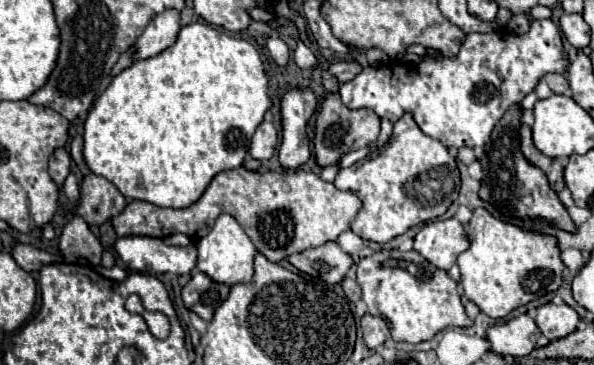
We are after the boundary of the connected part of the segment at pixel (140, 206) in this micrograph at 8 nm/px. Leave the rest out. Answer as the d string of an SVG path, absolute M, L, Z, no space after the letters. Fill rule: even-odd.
M240 166L236 170L216 174L204 196L188 208L158 208L142 200L132 200L110 222L118 236L140 234L166 238L170 234L182 232L196 242L212 230L218 214L228 212L240 222L258 252L262 252L272 262L280 262L296 252L336 240L344 230L350 228L350 222L358 214L360 206L362 202L356 194L342 192L334 188L334 184L322 182L312 172L292 170L262 174L248 172Z

